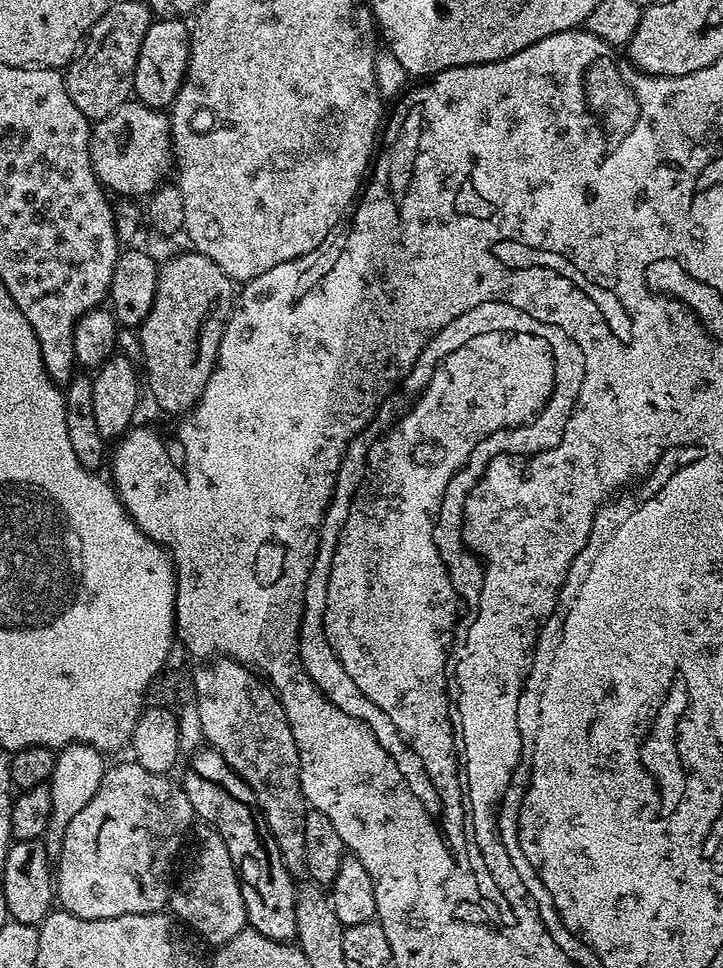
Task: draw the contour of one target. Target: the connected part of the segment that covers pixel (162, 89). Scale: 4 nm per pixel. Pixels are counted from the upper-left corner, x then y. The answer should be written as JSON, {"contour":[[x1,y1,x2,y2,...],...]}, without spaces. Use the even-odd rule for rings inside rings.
{"contour":[[156,18,156,21,144,32,144,37,139,37,138,51,134,56,134,67,132,69,132,90,135,99,140,100,153,110,171,109,180,92,180,87,184,85,184,75,188,73,188,51,190,49,190,28,187,23,180,20,168,20,172,18]]}

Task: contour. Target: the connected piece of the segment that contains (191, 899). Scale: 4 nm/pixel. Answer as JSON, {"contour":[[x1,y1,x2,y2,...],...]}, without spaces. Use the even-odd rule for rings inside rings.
{"contour":[[205,827,203,831,188,873,181,878,180,885,178,880,171,889,170,908,173,908,175,919,187,925,197,937,205,936,212,946,219,946,245,931,248,915,242,902,240,879,230,858,230,850,226,850,226,842,213,828]]}

